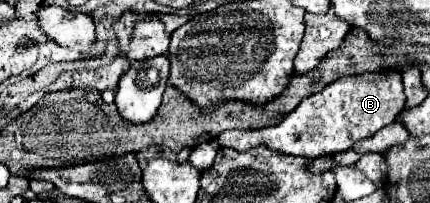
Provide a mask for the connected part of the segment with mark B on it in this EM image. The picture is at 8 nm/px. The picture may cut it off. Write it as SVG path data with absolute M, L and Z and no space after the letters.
M387 69L377 73L363 73L341 77L329 83L323 91L303 99L297 109L287 113L279 125L255 129L255 131L223 131L217 137L221 147L235 151L249 151L255 147L267 147L287 155L303 155L309 159L339 153L349 149L357 139L373 135L377 129L391 125L405 107L405 93L401 85L401 71Z

